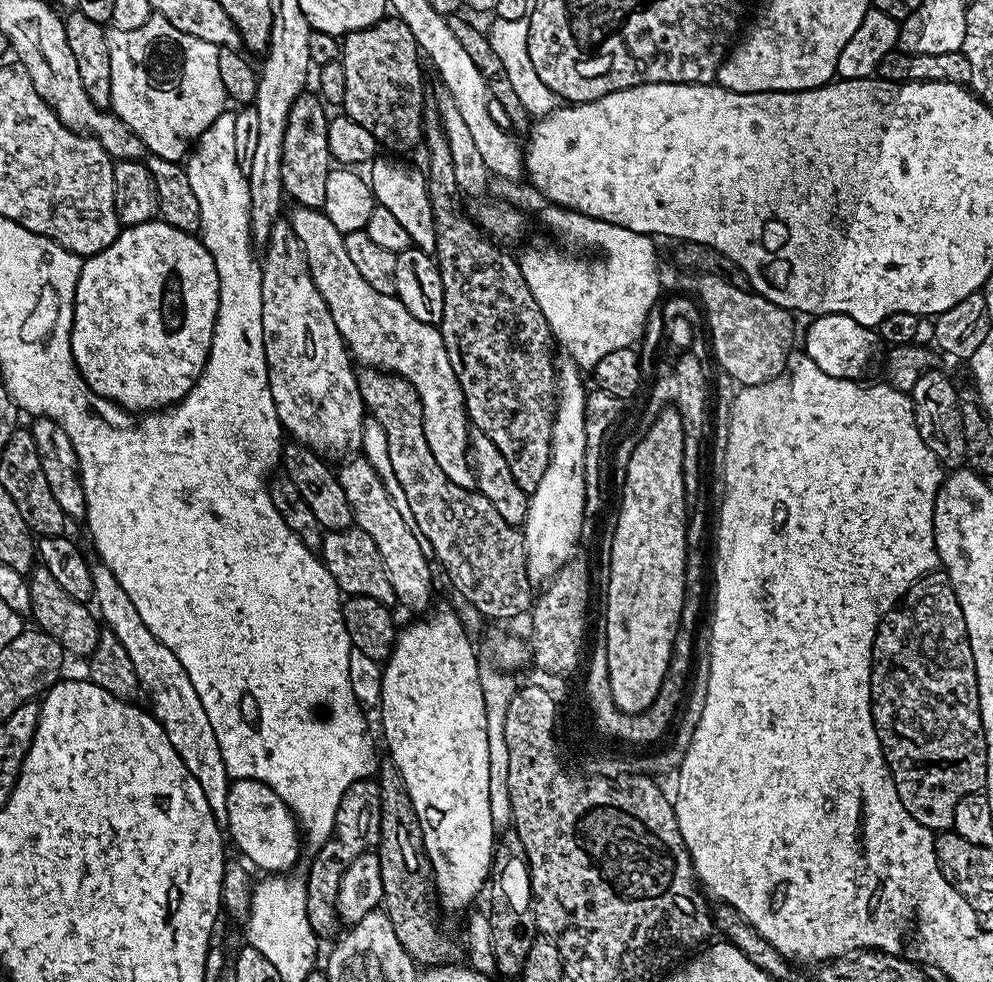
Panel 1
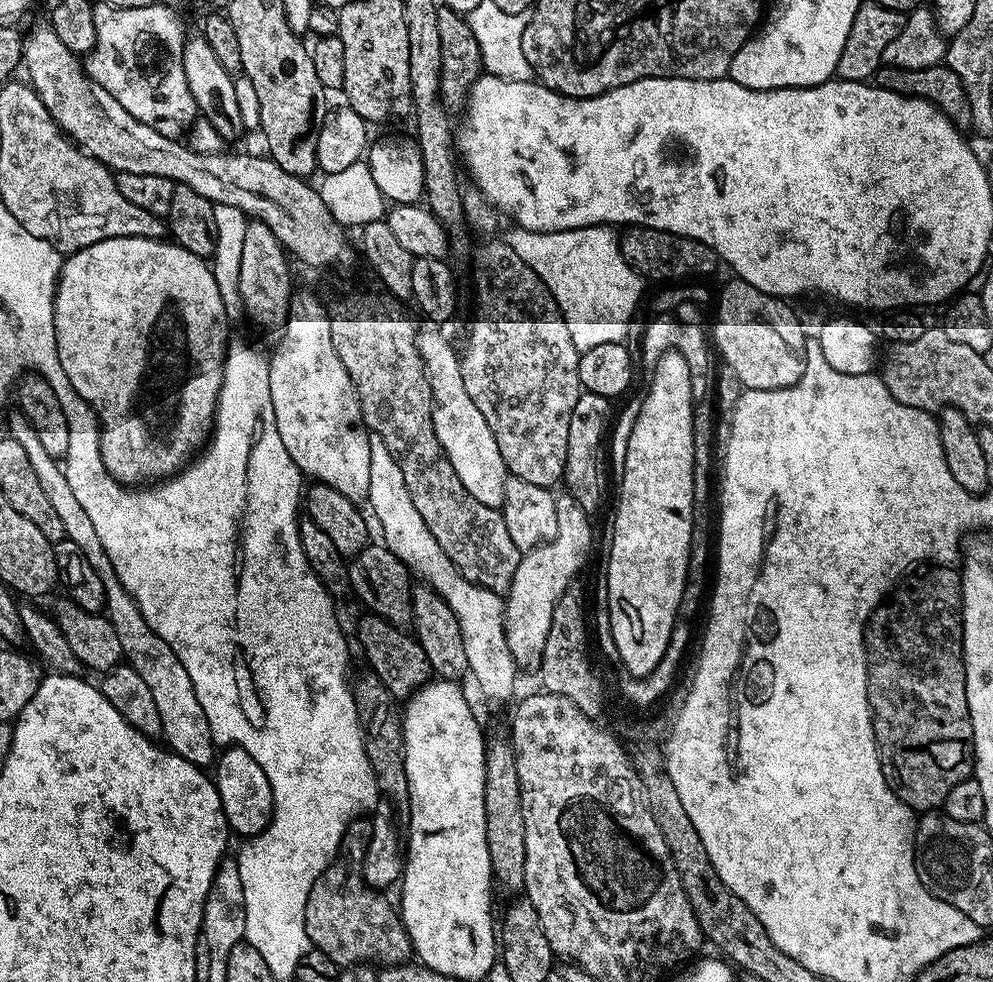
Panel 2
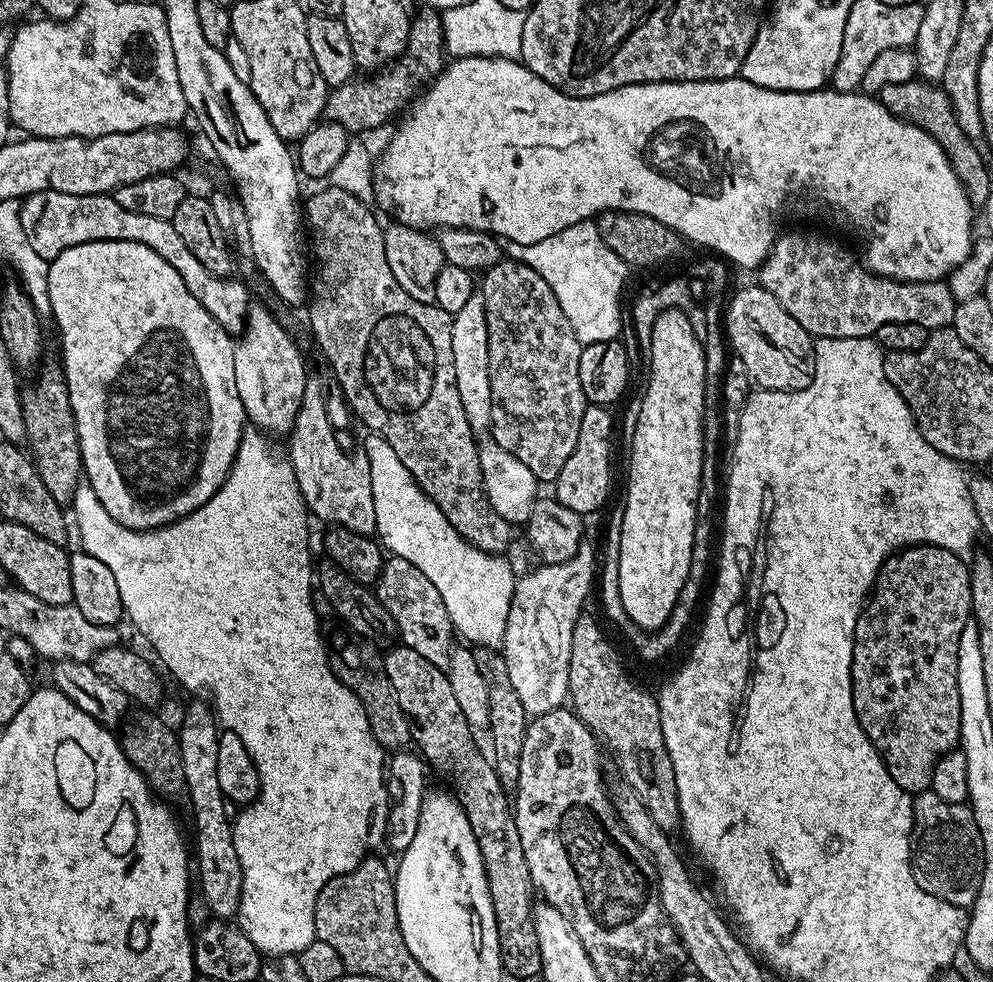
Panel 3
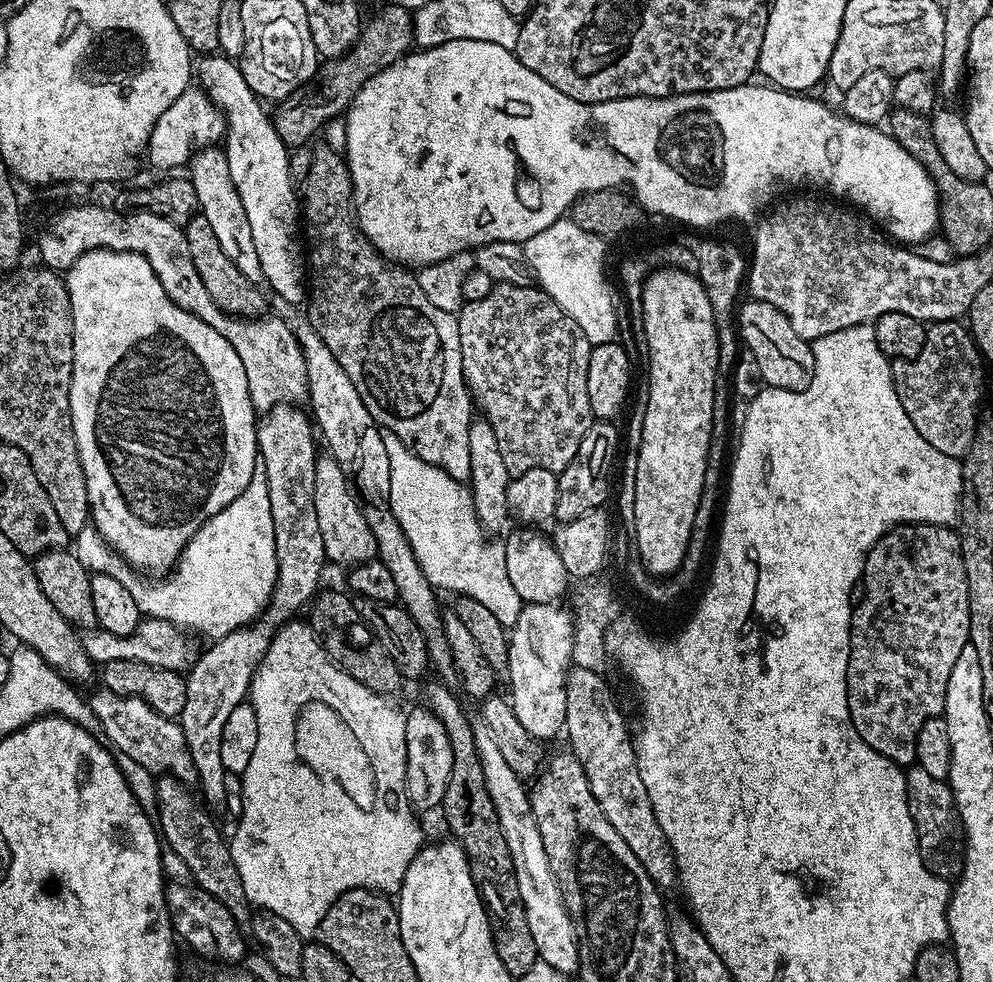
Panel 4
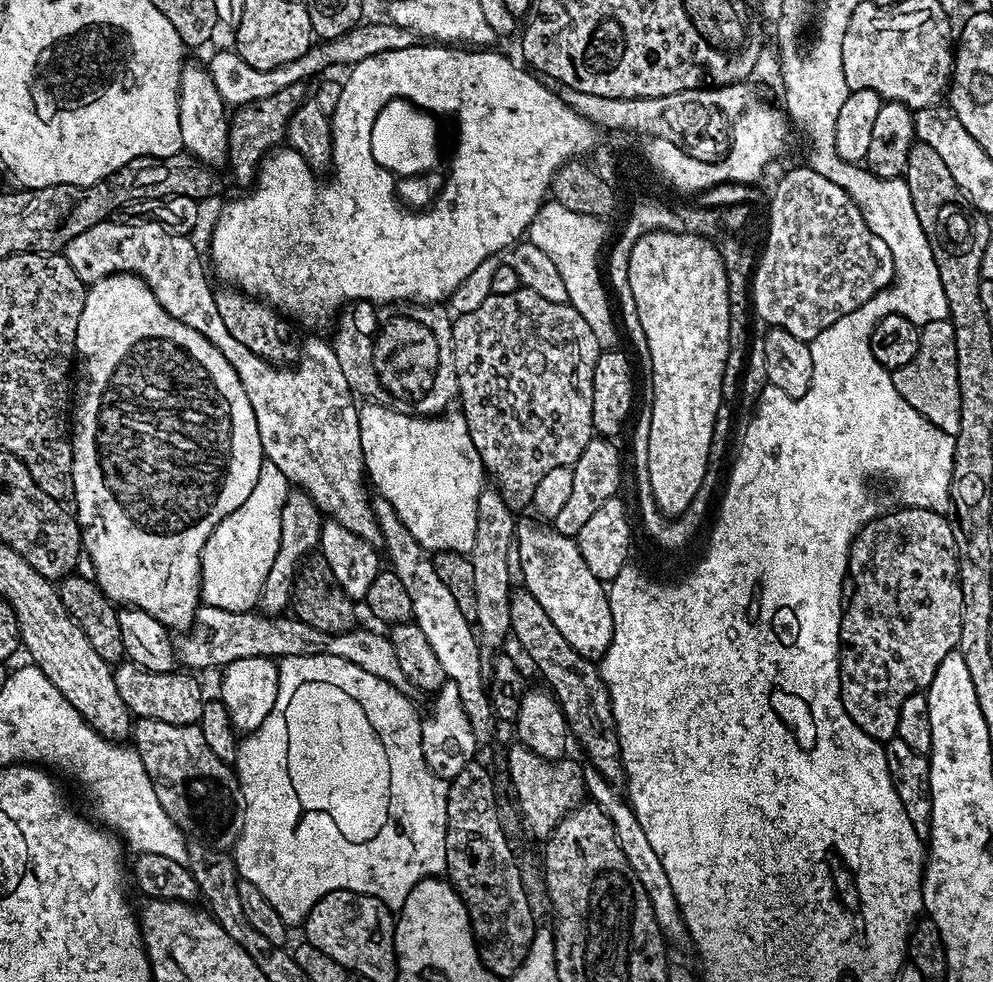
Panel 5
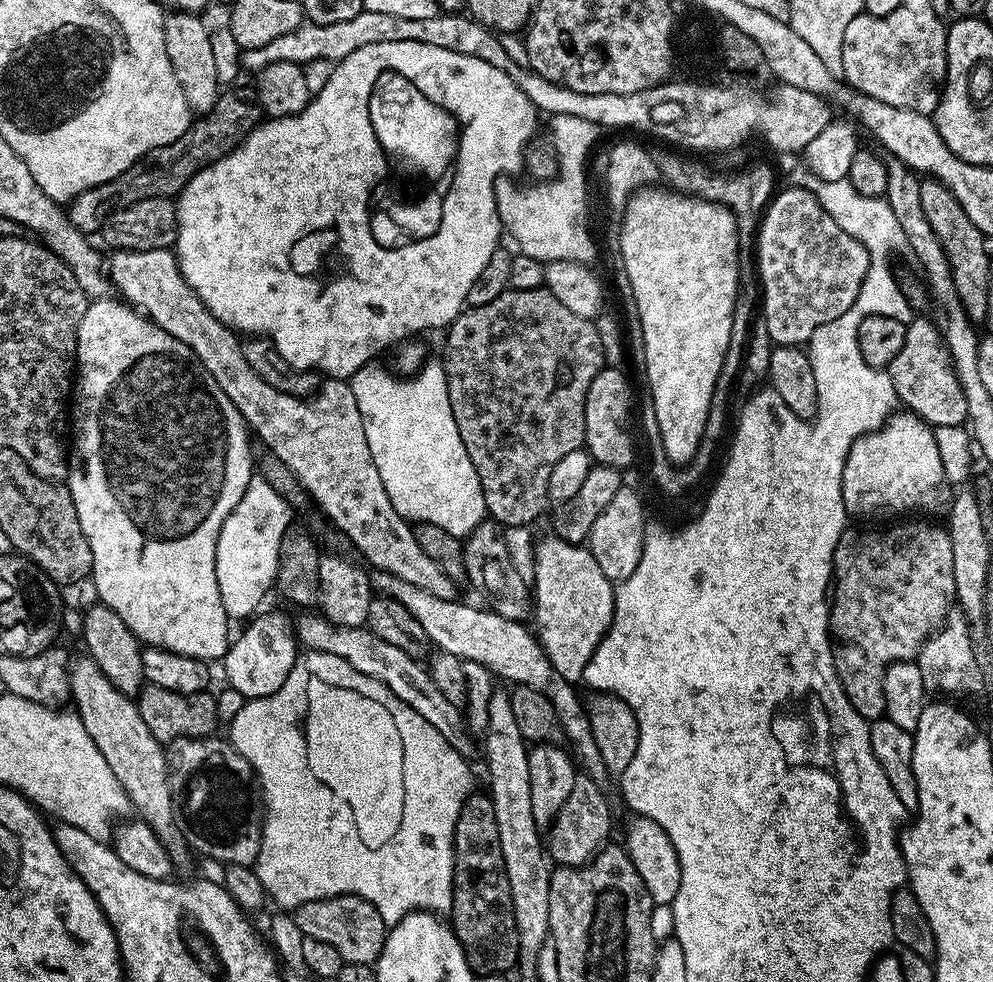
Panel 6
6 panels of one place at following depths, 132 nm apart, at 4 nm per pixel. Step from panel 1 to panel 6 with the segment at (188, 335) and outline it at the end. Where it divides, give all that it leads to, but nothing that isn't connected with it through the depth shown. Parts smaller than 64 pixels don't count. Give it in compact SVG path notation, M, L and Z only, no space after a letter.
M96 298L89 303L86 314L78 326L76 339L76 362L74 365L74 436L76 445L71 445L68 460L66 483L68 493L72 495L74 510L78 514L78 522L82 526L82 534L86 534L86 542L90 542L92 555L92 578L97 587L99 603L110 606L126 626L136 635L136 639L154 648L165 648L174 654L186 654L190 658L198 658L205 662L223 661L230 647L228 624L230 617L226 614L226 606L222 606L222 594L218 594L218 574L216 573L216 547L218 534L222 530L222 522L238 506L246 486L254 475L252 469L252 448L248 445L250 429L244 423L242 414L226 398L226 393L218 382L214 382L214 374L202 366L202 362L186 346L186 342L178 342L166 330L162 330L154 321L141 314L136 308L113 298Z

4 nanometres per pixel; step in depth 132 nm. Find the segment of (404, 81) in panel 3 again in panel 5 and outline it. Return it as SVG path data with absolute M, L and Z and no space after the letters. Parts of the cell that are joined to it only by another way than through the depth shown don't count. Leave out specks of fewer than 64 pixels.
M304 82L291 84L286 90L278 90L278 94L270 94L270 98L258 98L249 104L239 105L231 113L228 121L227 163L232 164L232 172L238 183L251 185L261 160L277 146L285 143L290 114L294 114L294 110L298 110L298 106L304 103L310 92L308 87Z

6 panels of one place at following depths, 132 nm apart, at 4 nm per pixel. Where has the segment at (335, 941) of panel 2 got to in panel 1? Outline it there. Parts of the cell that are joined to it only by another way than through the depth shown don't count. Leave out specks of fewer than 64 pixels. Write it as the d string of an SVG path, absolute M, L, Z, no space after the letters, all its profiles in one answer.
M375 779L359 780L342 794L342 802L338 802L338 814L334 818L334 830L330 838L315 849L316 857L306 871L306 918L310 918L310 926L317 937L335 937L338 929L336 903L338 902L338 882L342 882L342 874L346 874L346 866L354 862L362 853L369 851L380 843L380 795Z

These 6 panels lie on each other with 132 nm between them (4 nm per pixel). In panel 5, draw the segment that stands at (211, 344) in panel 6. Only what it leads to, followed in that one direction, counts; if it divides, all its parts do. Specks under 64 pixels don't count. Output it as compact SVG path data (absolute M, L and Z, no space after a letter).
M112 218L98 222L98 226L90 226L90 230L78 234L78 238L71 240L64 248L62 255L68 259L70 266L74 266L74 274L82 278L85 286L97 284L107 276L121 274L138 276L144 280L154 298L162 302L162 310L166 310L170 318L178 318L178 322L186 322L190 330L198 330L198 334L218 346L218 350L222 350L222 358L226 358L226 362L234 366L234 374L238 374L242 390L246 390L246 398L250 398L250 406L254 406L254 418L258 422L265 461L278 466L278 470L286 474L289 485L305 492L325 517L346 526L346 530L358 534L373 546L379 545L380 527L376 515L372 513L372 500L364 493L366 469L360 441L360 409L352 388L346 382L346 374L342 374L342 366L338 366L338 358L331 343L327 339L319 340L316 334L312 334L305 342L304 352L302 348L302 355L295 366L267 364L265 360L258 358L258 354L254 354L254 350L246 350L246 346L235 340L230 335L230 330L226 330L226 322L222 322L218 306L214 306L214 288L213 285L208 285L200 252L191 244L193 241L189 237L174 234L161 224L149 220L123 222L124 224L115 224L116 222Z

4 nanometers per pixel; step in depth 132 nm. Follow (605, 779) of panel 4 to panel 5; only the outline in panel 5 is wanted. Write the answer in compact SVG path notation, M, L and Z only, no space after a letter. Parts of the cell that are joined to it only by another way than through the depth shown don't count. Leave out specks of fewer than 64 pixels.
M525 590L513 591L510 600L510 636L520 643L520 648L532 659L540 671L568 723L571 739L580 743L587 763L598 770L608 783L616 786L624 780L624 763L620 760L620 739L612 713L608 688L600 676L600 668L570 646L562 633L550 622L549 615L538 604L533 594Z

